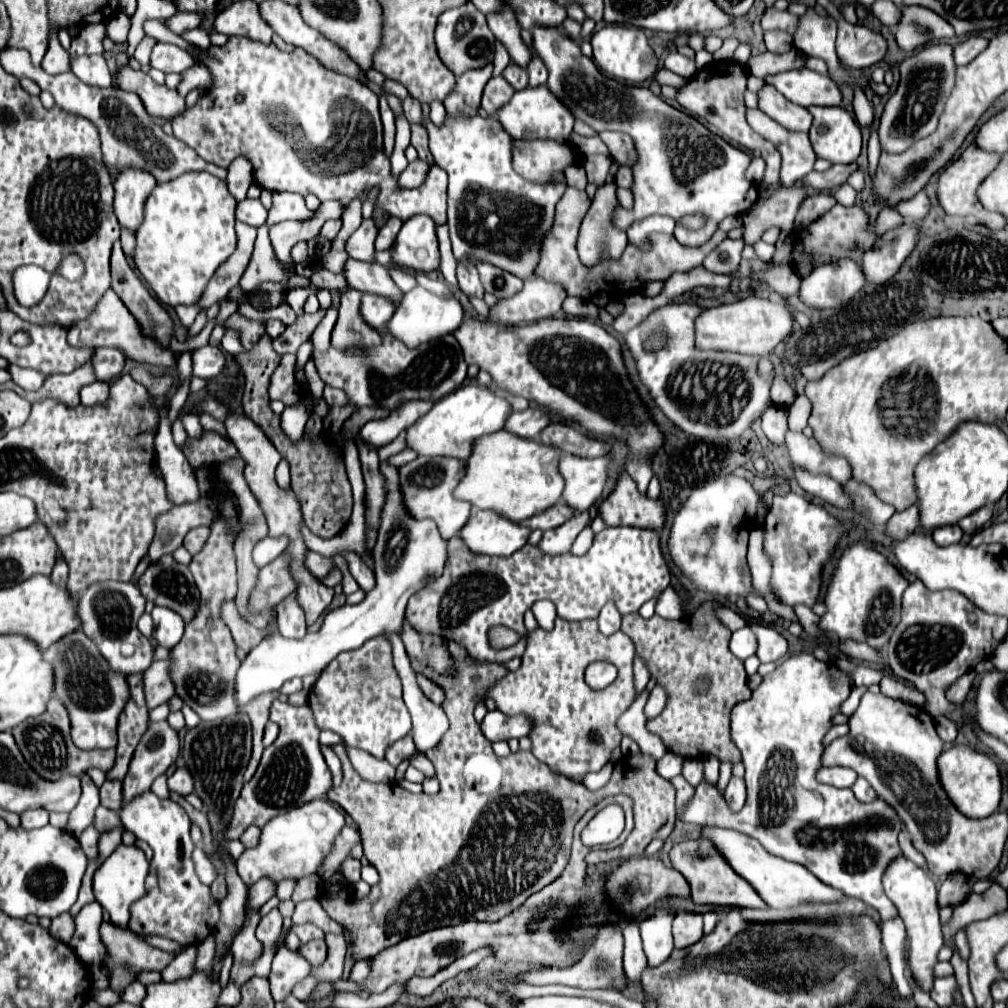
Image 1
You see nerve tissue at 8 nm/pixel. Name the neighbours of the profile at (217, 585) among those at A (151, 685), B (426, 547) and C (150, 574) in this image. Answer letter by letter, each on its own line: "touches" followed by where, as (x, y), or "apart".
A: touches (169, 676)
B: touches (234, 687)
C: touches (199, 594)

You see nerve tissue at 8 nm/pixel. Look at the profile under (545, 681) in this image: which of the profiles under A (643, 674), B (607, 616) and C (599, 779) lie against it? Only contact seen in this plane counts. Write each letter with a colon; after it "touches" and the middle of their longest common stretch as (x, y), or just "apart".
A: touches (633, 675)
B: touches (602, 632)
C: touches (593, 771)

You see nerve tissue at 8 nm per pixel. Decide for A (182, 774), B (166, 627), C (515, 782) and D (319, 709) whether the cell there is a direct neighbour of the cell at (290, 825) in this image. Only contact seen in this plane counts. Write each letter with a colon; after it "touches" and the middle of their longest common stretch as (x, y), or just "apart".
A: apart
B: apart
C: touches (337, 805)
D: apart

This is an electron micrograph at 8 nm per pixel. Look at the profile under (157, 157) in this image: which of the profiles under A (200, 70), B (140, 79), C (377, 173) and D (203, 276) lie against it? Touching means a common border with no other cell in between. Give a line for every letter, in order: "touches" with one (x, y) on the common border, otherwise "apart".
A: apart
B: touches (137, 96)
C: touches (197, 153)
D: touches (193, 171)

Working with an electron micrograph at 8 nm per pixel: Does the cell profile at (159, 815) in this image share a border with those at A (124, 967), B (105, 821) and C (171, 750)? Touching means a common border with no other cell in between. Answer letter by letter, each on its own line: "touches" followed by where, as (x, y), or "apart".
A: touches (135, 932)
B: touches (119, 818)
C: touches (136, 796)

